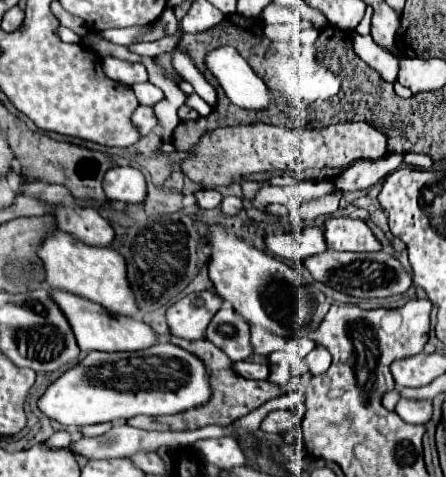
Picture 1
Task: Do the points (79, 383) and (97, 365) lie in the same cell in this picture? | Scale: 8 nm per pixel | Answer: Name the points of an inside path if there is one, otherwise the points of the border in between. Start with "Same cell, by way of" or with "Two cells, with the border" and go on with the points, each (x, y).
Same cell, by way of (88, 376)

